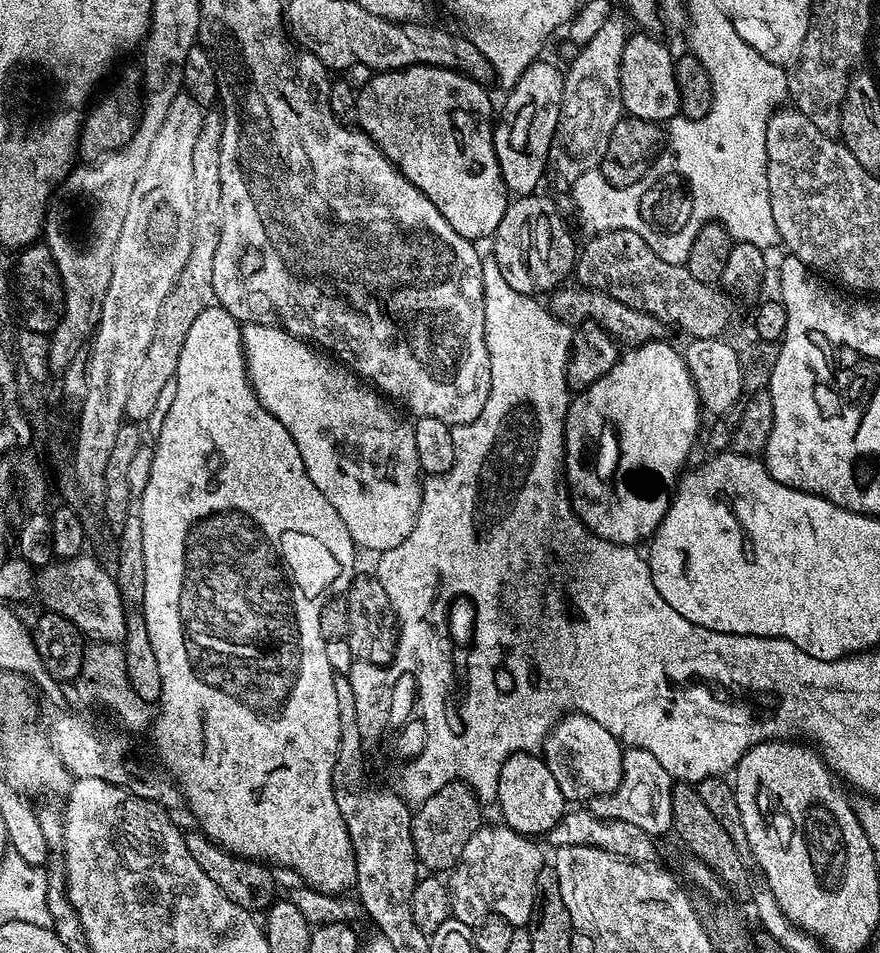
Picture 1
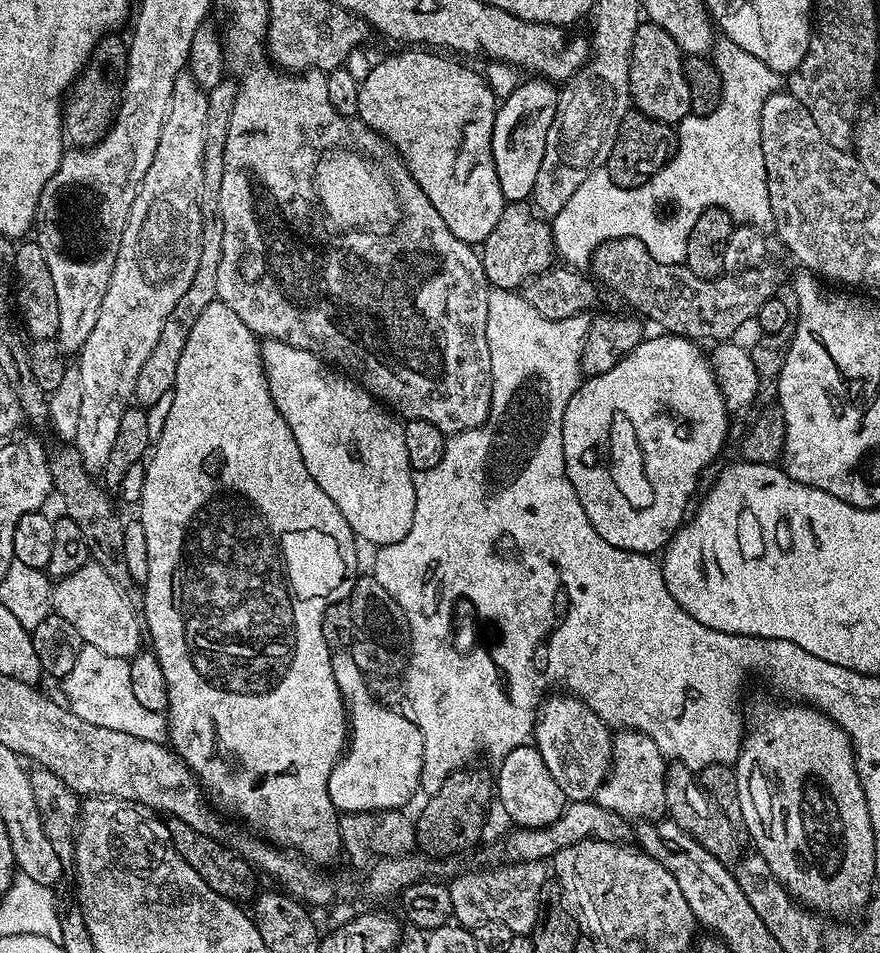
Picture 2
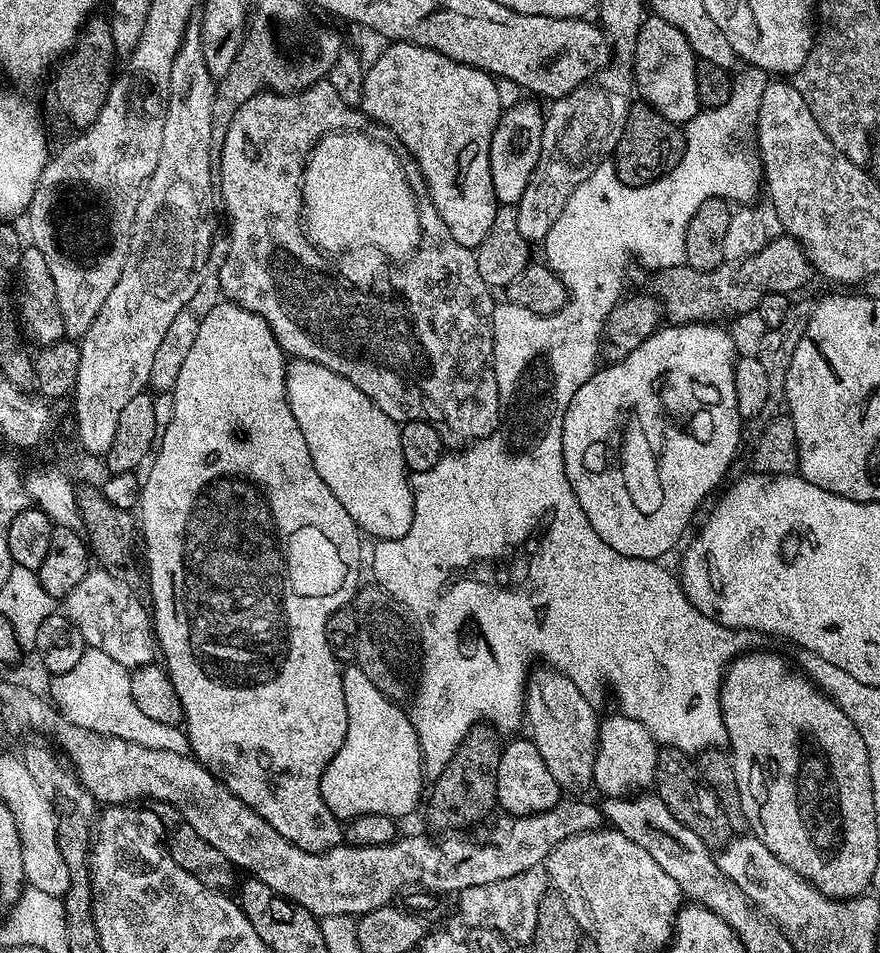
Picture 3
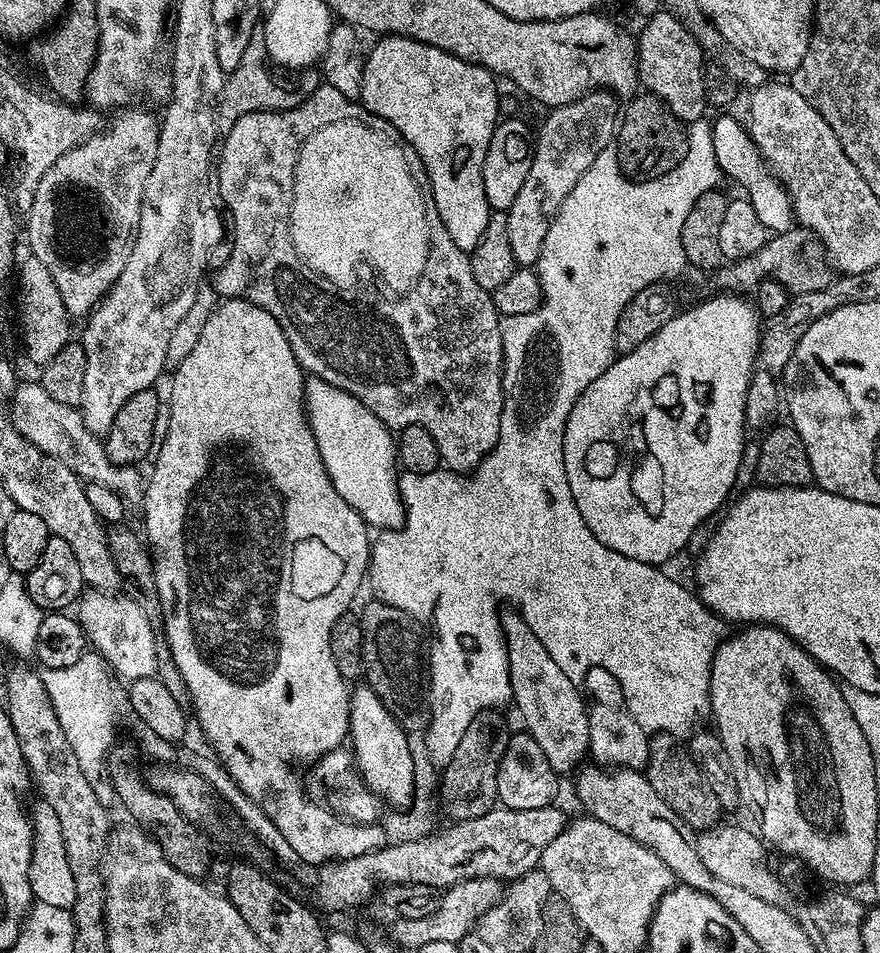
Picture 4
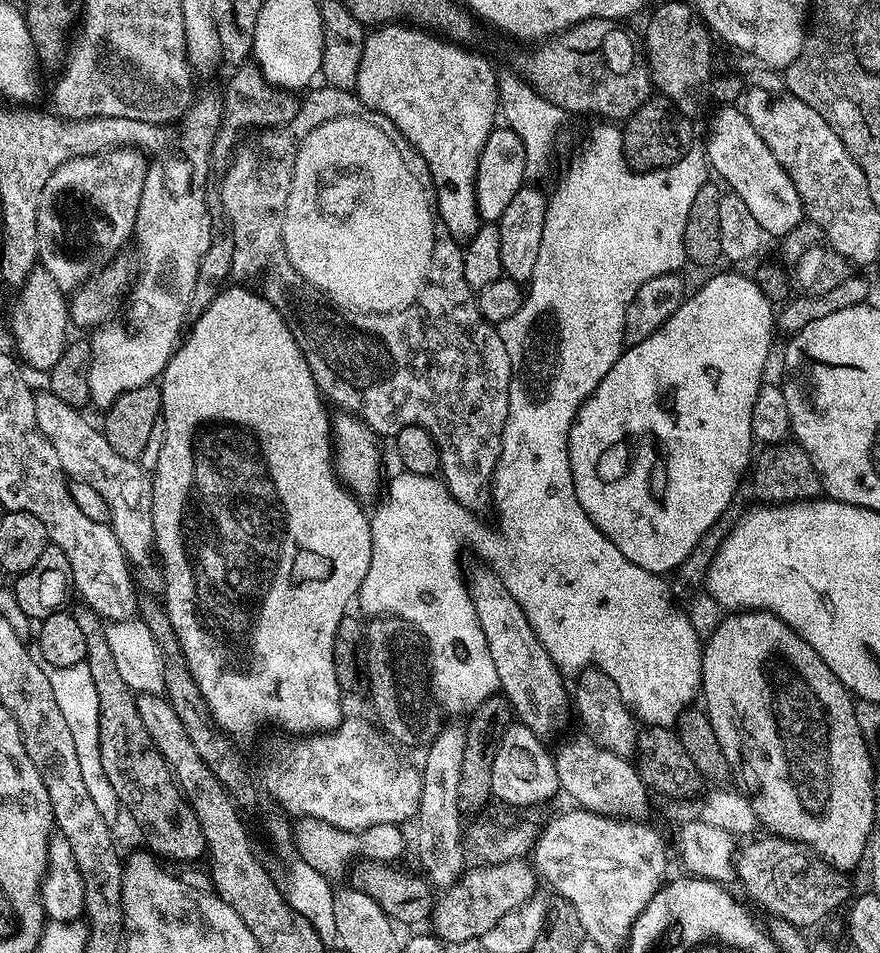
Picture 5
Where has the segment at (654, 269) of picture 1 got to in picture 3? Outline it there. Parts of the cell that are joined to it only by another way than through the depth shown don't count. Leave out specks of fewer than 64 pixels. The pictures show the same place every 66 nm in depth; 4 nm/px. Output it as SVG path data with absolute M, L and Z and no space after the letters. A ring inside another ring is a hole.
M787 234L779 235L773 235L758 254L745 260L725 262L714 270L699 272L683 263L676 268L657 271L651 291L660 301L663 315L674 324L724 322L727 316L755 313L758 302L762 302L768 292L793 294L798 291L814 276L814 269L800 241Z

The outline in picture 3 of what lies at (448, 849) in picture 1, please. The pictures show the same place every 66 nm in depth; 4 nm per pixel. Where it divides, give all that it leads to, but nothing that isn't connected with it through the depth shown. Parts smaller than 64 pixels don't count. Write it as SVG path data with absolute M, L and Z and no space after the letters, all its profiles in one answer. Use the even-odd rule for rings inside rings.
M481 722L473 725L450 758L448 768L435 777L433 784L436 785L432 788L432 797L427 797L428 820L434 827L444 828L440 830L448 834L456 834L461 830L472 830L483 825L480 823L493 815L492 808L497 807L496 771L501 751L501 733L491 723Z

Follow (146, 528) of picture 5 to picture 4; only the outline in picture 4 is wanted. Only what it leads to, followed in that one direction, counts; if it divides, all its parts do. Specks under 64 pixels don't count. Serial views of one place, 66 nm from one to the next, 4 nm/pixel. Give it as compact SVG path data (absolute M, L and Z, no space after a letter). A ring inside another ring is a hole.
M35 379L17 383L16 391L10 401L12 425L38 450L58 458L71 472L76 473L81 481L91 482L98 486L110 486L110 490L120 493L125 501L139 501L146 487L145 477L140 477L140 468L126 464L115 464L104 449L104 441L96 436L84 421L79 408L66 406L66 402L58 402L50 398L46 390Z

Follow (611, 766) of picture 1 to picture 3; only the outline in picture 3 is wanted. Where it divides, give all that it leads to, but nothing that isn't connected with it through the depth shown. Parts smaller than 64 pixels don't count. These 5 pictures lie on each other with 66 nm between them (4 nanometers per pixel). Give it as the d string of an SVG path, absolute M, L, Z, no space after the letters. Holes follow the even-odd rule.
M547 666L533 667L527 675L527 692L524 696L524 715L526 717L526 728L529 728L530 739L538 746L538 754L542 754L542 762L546 762L546 770L550 770L550 774L554 774L554 782L560 784L561 789L568 794L576 794L579 788L589 787L592 784L592 775L594 774L594 760L596 758L596 751L598 750L598 734L600 733L601 717L596 716L597 705L593 701L588 700L583 694L582 690L578 690L578 686L574 686L574 682L570 682L568 676L556 671L555 668Z

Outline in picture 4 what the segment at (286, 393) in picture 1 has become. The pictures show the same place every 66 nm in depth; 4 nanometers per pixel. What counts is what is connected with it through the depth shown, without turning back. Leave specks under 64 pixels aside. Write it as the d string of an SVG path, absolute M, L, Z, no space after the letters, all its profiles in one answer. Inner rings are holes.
M309 379L304 386L304 407L308 414L308 424L312 428L314 438L318 442L318 452L322 454L322 462L326 466L326 474L330 474L330 482L365 524L372 530L395 530L404 526L404 503L400 497L400 478L396 459L396 436L393 429L387 428L377 416L358 398L346 394L346 390L338 390L338 386L330 386L324 380Z

